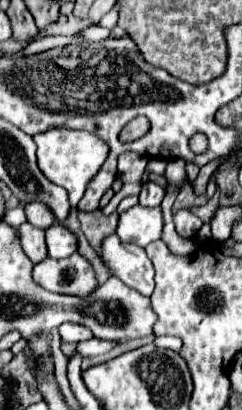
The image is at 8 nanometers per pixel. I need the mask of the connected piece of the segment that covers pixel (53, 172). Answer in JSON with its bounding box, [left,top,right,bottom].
[34,128,108,208]

